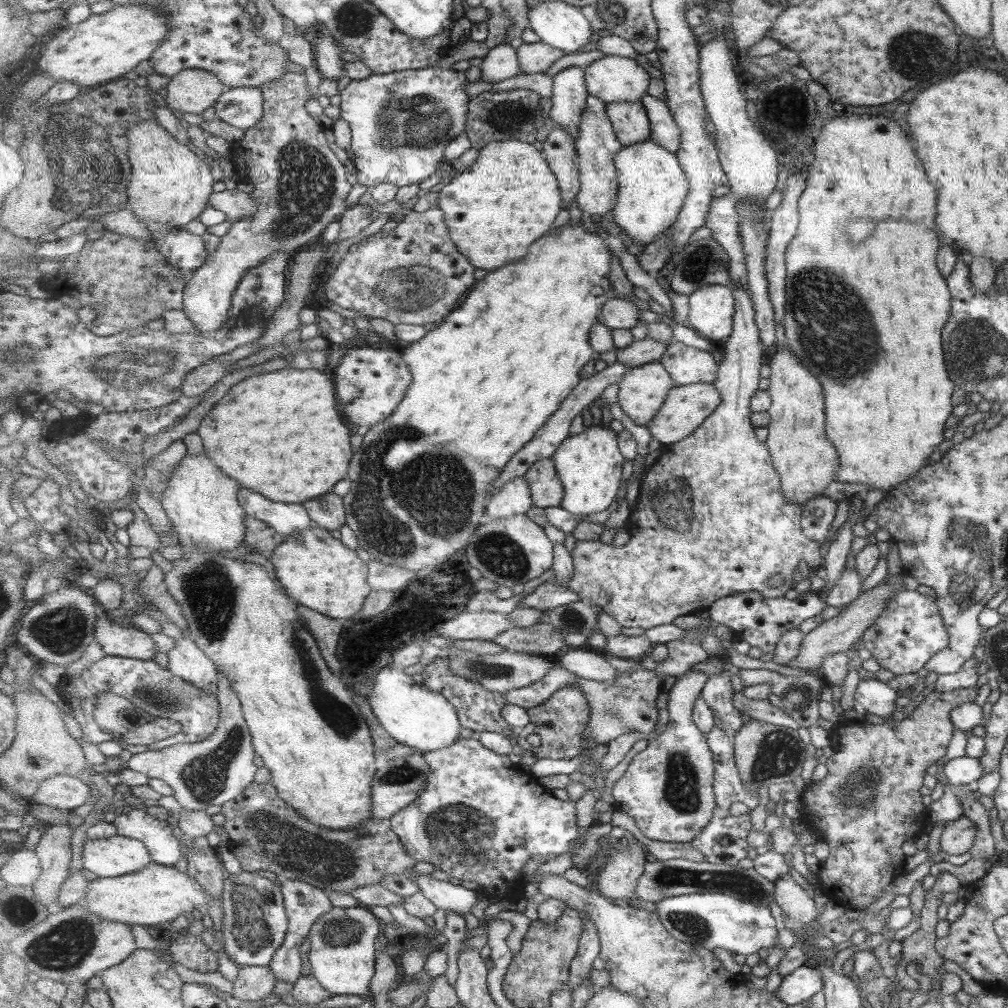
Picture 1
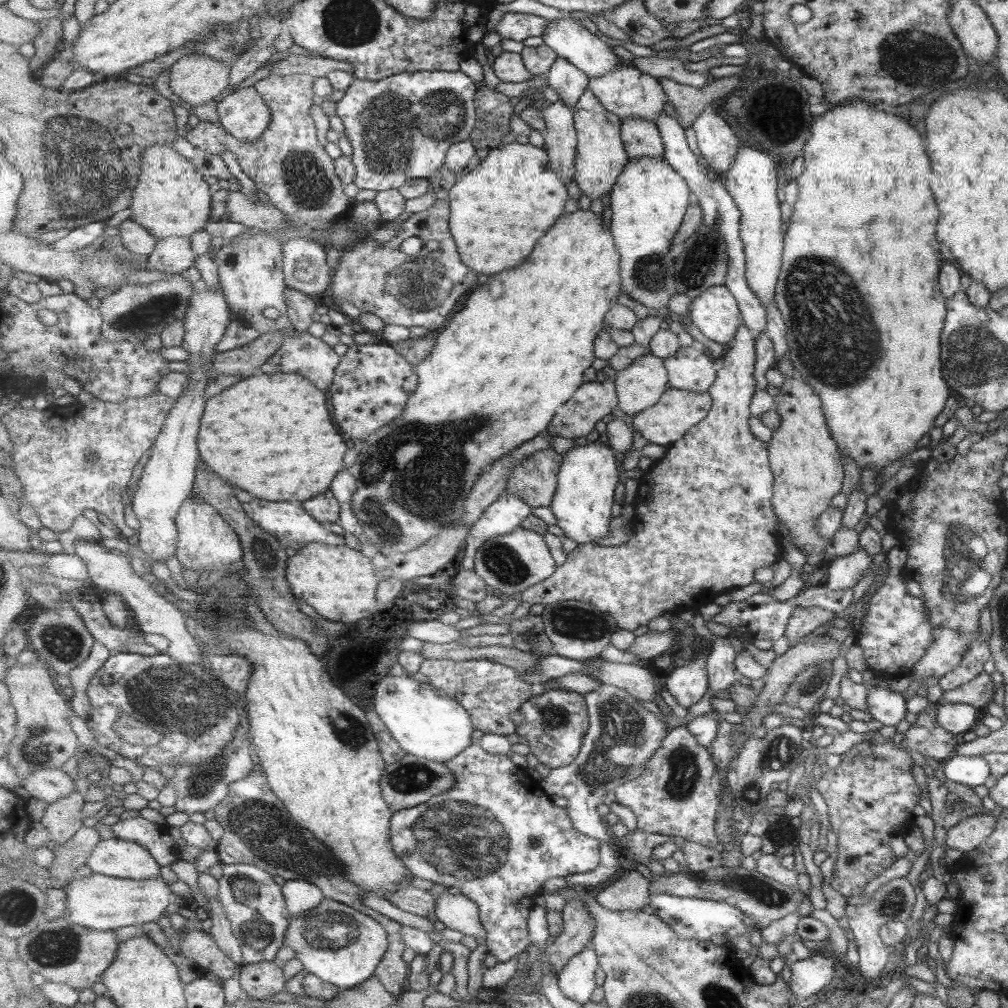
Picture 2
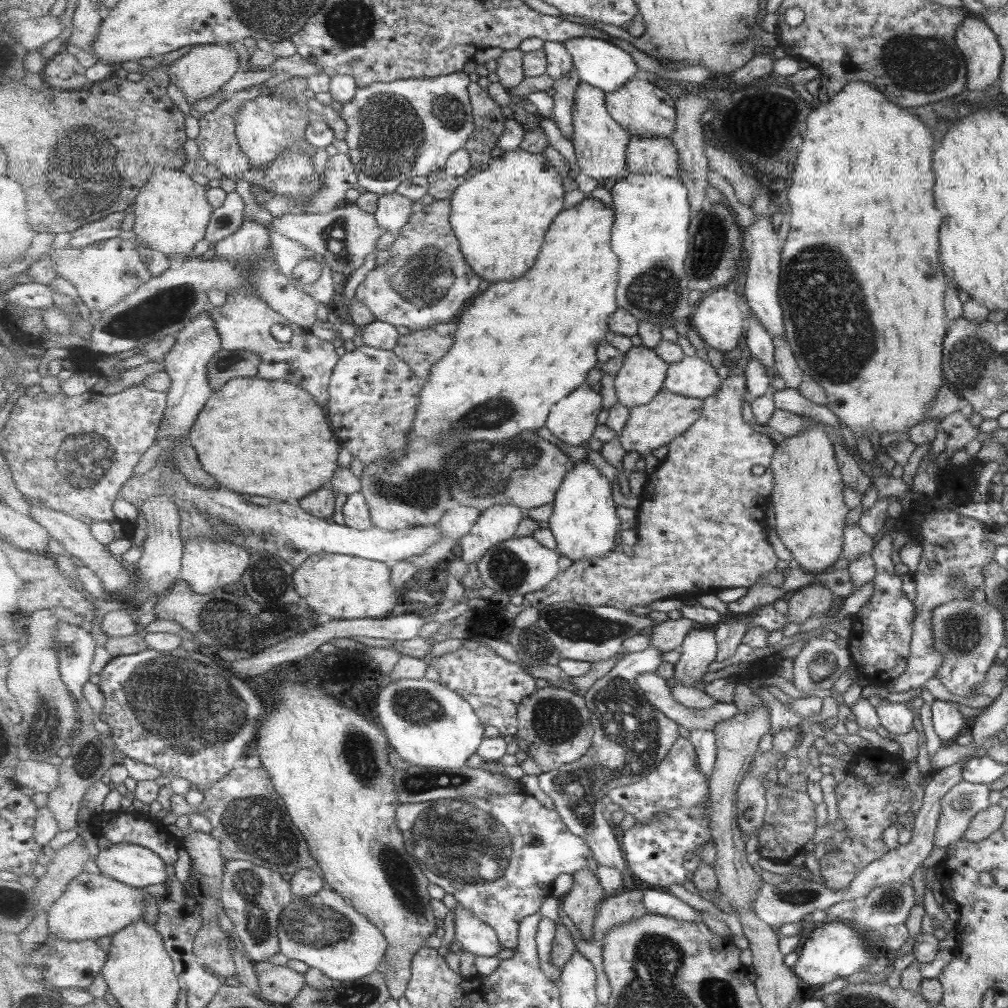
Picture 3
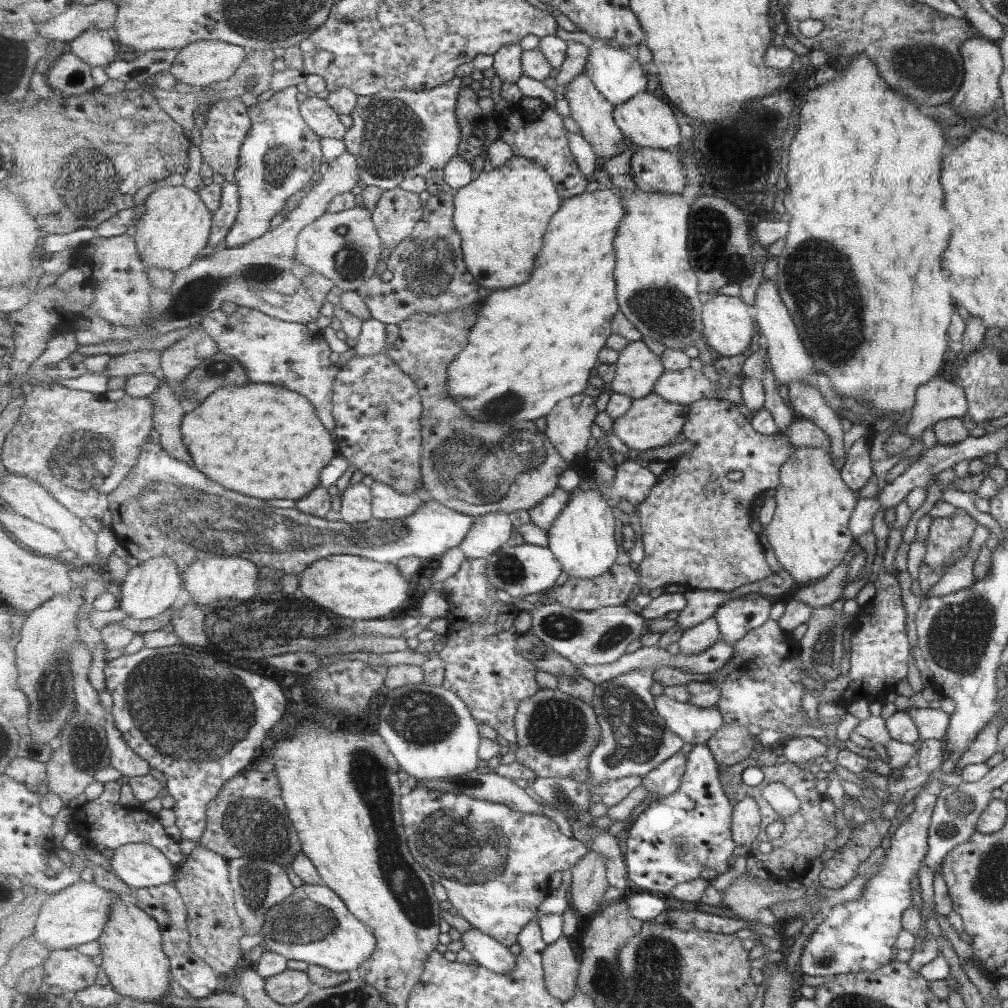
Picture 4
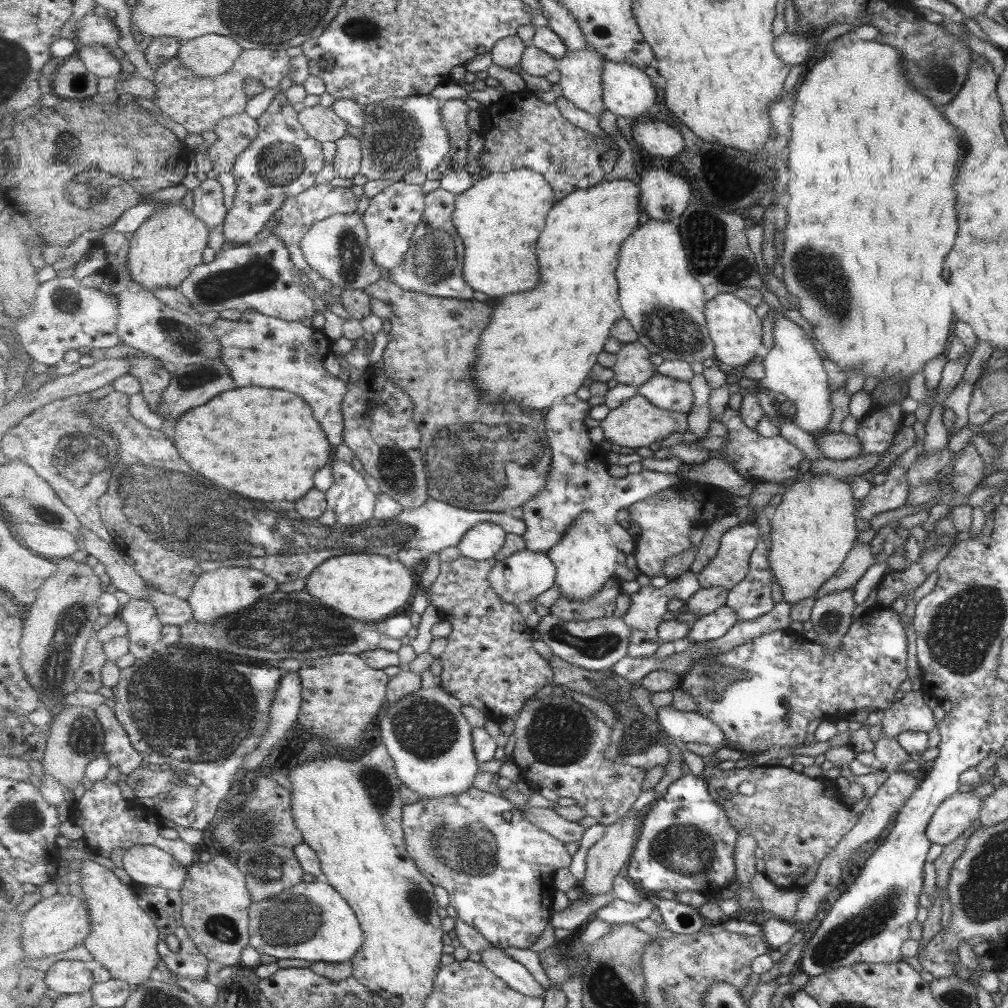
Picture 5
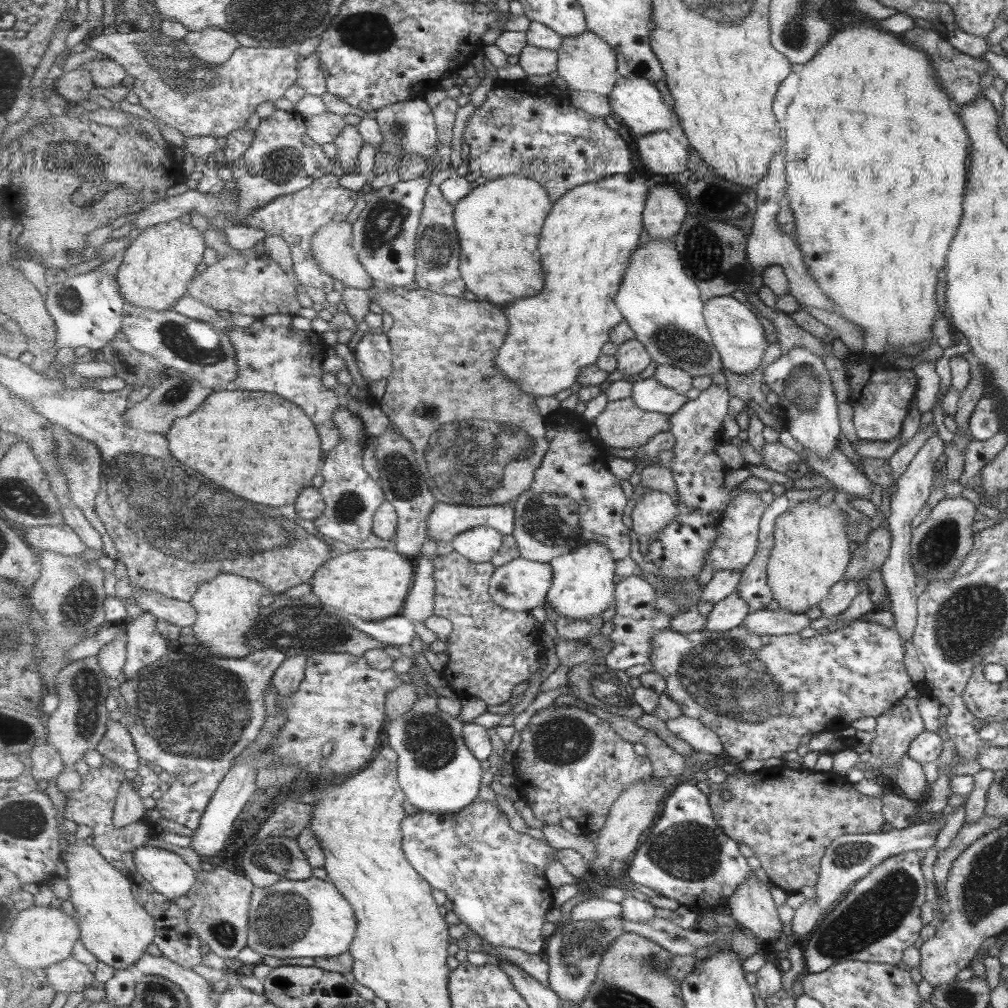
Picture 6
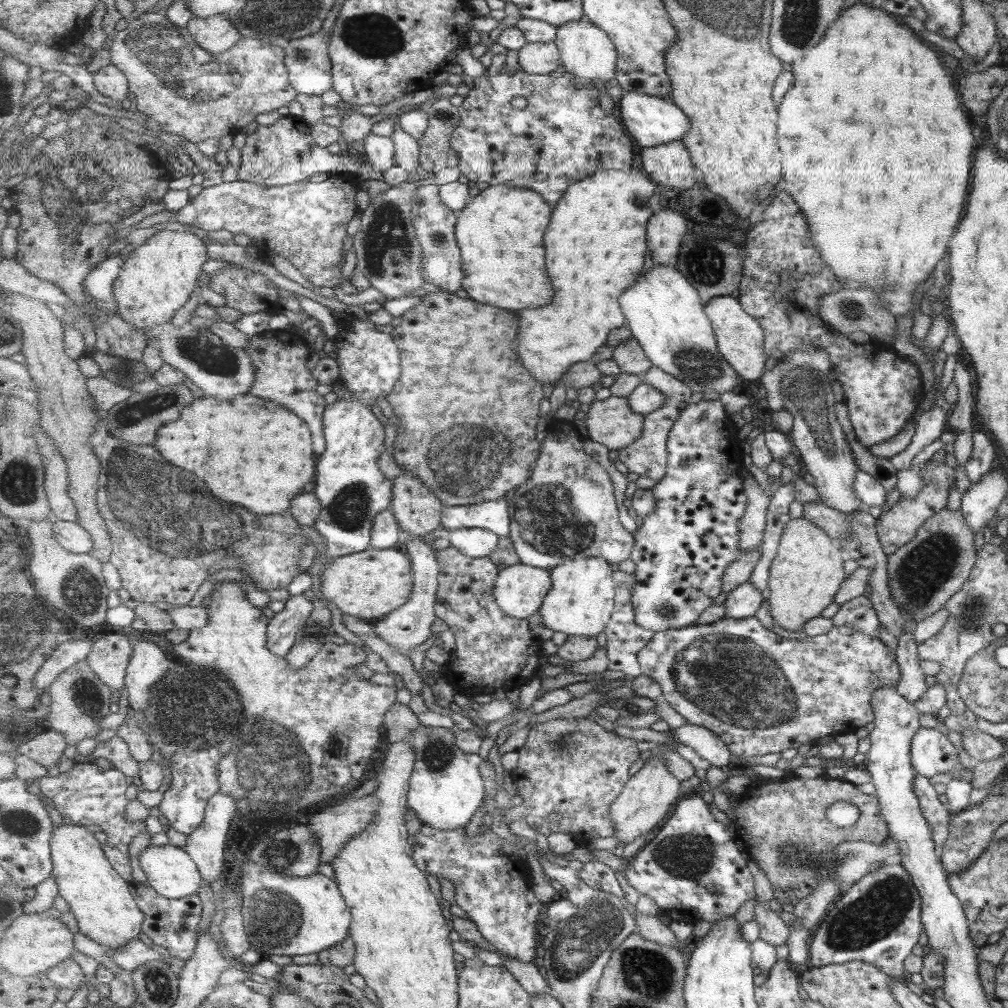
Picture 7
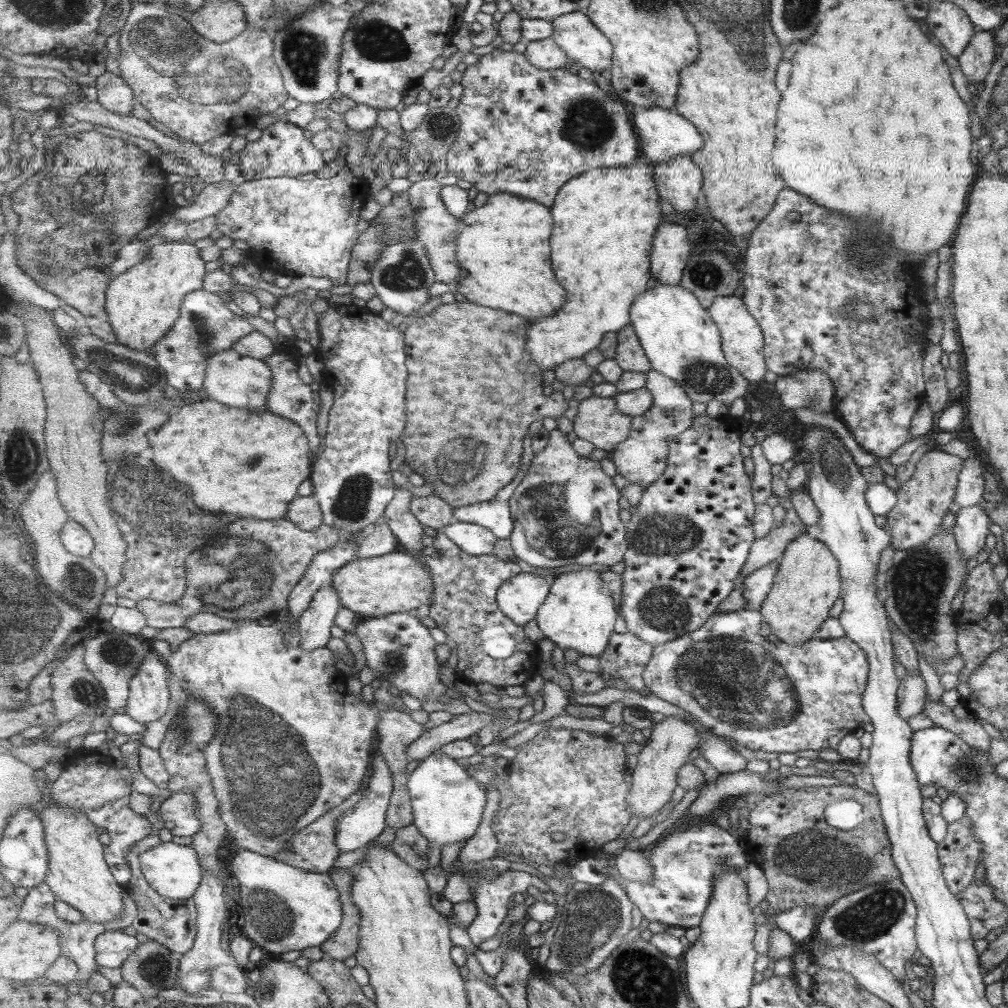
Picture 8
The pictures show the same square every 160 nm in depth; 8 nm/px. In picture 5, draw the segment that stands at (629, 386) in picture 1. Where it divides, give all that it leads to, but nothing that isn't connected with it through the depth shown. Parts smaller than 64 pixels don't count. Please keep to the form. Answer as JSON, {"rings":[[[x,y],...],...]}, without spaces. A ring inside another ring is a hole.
{"rings":[[[641,342],[627,343],[618,352],[618,361],[613,370],[621,384],[641,387],[657,374],[657,367],[651,364],[652,352]]]}

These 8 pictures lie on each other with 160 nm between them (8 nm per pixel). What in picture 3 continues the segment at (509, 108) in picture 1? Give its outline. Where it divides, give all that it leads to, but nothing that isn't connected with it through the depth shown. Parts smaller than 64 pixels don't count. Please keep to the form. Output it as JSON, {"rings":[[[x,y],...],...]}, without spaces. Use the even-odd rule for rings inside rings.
{"rings":[[[477,82],[469,84],[469,96],[472,99],[476,130],[472,132],[465,148],[475,164],[489,166],[493,159],[491,152],[499,143],[508,121],[503,116],[503,108],[490,98],[487,90],[481,88]]]}

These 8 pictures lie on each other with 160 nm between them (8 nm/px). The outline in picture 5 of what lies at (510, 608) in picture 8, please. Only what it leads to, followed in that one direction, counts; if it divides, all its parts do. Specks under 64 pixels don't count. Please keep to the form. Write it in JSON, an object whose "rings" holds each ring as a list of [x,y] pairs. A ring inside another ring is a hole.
{"rings":[[[529,550],[519,552],[507,561],[499,561],[491,572],[490,581],[501,600],[508,604],[519,605],[535,601],[535,598],[549,588],[553,588],[557,580],[557,566],[547,553],[535,553]]]}

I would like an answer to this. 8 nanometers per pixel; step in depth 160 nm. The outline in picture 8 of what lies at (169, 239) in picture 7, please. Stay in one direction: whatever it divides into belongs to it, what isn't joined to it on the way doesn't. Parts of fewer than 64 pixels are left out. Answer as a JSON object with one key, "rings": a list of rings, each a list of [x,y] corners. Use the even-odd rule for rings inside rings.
{"rings":[[[166,241],[153,246],[143,262],[113,278],[107,289],[106,308],[119,343],[143,353],[154,348],[173,328],[185,297],[203,288],[207,273],[205,260],[193,241]]]}

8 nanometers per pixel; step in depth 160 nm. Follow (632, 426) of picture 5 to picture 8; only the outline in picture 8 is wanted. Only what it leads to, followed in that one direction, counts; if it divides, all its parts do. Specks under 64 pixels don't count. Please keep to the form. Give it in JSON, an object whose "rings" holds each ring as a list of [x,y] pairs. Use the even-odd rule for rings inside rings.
{"rings":[[[593,395],[578,405],[578,413],[573,419],[573,430],[578,438],[587,440],[604,451],[613,452],[614,448],[628,438],[633,426],[633,416],[619,411],[619,404],[614,399]]]}

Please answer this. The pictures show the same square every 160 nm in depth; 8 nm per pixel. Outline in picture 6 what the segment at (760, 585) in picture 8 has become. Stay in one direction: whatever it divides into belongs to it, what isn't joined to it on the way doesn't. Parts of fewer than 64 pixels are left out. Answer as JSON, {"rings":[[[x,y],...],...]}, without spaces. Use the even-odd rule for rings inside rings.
{"rings":[[[735,593],[714,605],[708,615],[705,629],[723,632],[741,627],[751,612],[753,611],[749,608],[749,604]]]}

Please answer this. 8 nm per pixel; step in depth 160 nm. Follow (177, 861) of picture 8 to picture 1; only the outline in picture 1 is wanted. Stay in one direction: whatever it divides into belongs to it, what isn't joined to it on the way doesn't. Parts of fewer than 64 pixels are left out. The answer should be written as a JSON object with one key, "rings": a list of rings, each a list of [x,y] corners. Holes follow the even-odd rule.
{"rings":[[[119,835],[85,841],[82,856],[83,867],[101,878],[133,874],[154,862],[141,840]]]}

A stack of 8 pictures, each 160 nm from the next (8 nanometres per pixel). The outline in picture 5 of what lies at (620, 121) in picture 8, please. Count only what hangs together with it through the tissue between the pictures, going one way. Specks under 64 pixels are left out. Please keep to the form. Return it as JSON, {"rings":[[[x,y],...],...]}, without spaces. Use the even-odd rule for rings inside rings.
{"rings":[[[537,92],[504,94],[497,103],[482,112],[484,147],[479,157],[481,168],[490,174],[531,168],[541,173],[553,186],[556,199],[563,200],[573,192],[598,186],[617,166],[619,155],[603,140],[565,118],[555,103],[547,103]]]}

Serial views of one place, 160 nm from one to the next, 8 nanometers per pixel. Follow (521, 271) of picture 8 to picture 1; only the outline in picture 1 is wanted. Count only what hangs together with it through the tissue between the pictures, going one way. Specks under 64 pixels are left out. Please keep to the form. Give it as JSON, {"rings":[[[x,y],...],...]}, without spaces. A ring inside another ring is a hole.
{"rings":[[[493,141],[479,151],[478,158],[467,172],[451,177],[451,182],[438,194],[436,206],[445,211],[446,223],[460,251],[465,252],[477,268],[497,270],[527,256],[529,246],[551,230],[563,208],[563,197],[558,178],[532,142]]]}

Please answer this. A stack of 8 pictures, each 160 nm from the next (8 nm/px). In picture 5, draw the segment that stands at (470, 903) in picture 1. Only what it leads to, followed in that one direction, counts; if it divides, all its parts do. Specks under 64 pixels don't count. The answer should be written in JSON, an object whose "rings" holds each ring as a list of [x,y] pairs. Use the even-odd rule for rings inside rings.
{"rings":[[[492,946],[481,952],[481,962],[517,993],[541,998],[546,996],[548,990],[535,978],[535,975],[524,964],[517,962],[512,956],[507,956],[501,948]]]}

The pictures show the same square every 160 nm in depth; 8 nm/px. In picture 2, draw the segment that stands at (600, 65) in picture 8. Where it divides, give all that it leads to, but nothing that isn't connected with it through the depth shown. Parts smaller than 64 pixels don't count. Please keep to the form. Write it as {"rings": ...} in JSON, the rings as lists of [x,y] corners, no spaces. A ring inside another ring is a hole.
{"rings":[[[589,89],[580,98],[575,107],[575,125],[578,134],[577,156],[575,157],[576,173],[574,179],[585,196],[597,200],[613,192],[621,173],[630,162],[628,149],[625,148],[622,136],[623,121],[611,113]]]}

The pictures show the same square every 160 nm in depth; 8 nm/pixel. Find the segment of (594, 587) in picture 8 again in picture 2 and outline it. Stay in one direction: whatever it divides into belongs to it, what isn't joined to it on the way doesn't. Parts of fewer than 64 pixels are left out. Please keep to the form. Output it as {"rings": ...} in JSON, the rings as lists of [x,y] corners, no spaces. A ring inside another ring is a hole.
{"rings":[[[598,440],[586,443],[585,446],[575,446],[564,455],[564,463],[558,474],[558,487],[550,506],[557,517],[556,526],[563,530],[563,538],[571,539],[577,544],[595,543],[595,539],[605,538],[611,532],[611,518],[617,513],[616,488],[621,480],[617,452]]]}

